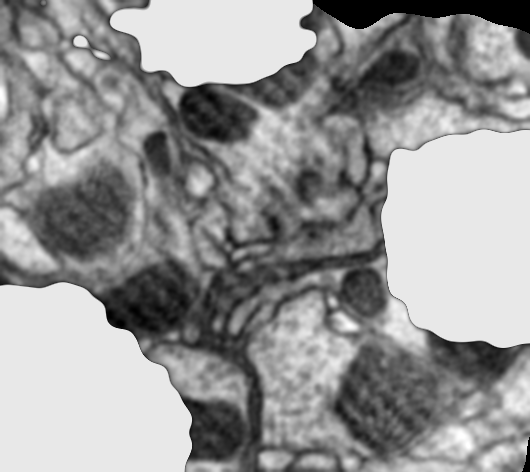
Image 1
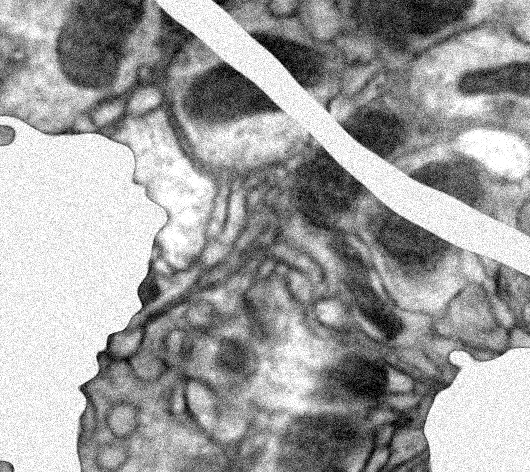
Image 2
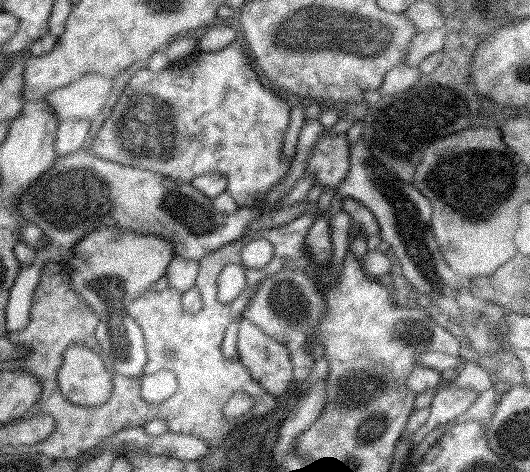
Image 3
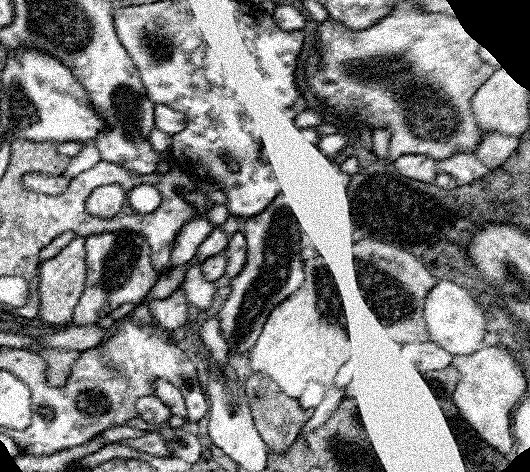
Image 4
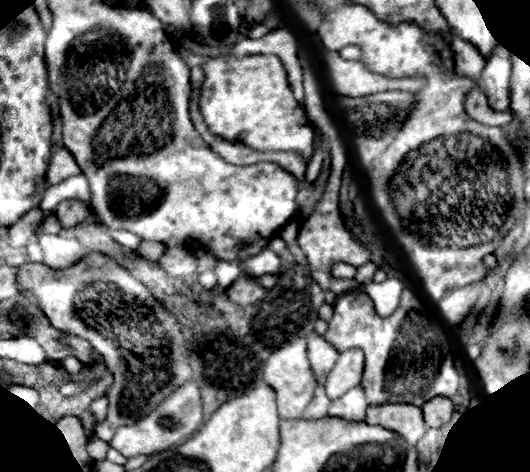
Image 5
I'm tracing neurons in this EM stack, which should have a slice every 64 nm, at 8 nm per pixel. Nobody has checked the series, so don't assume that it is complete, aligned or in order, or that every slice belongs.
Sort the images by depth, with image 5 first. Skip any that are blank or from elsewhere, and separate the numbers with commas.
5, 1, 2, 3, 4

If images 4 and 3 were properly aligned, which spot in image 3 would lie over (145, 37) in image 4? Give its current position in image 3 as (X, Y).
(139, 140)

